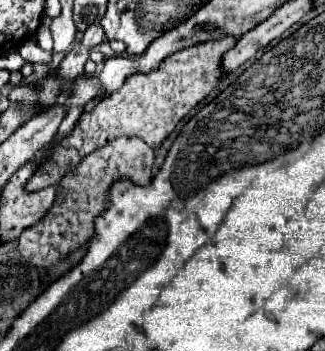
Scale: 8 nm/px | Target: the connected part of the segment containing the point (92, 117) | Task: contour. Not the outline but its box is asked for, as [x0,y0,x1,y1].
[25,35,239,191]

